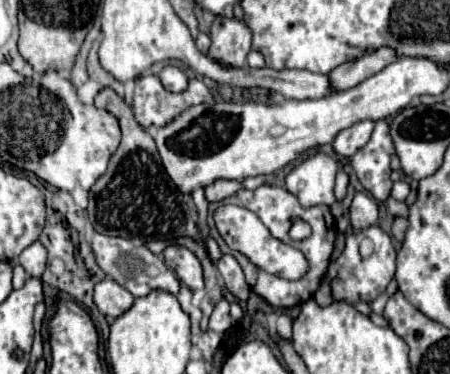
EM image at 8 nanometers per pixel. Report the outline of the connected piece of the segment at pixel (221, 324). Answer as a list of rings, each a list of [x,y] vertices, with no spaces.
[[[221,300],[215,306],[215,310],[213,310],[211,318],[209,318],[209,330],[223,334],[223,332],[227,332],[231,328],[231,324],[233,324],[233,320],[229,316],[229,302],[227,300]]]

